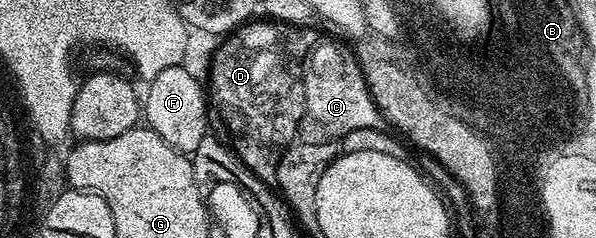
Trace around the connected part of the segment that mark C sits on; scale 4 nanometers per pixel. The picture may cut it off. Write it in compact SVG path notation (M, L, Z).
M322 39L311 49L303 65L304 116L299 123L298 141L305 145L334 143L351 133L388 127L368 89L356 53L339 42Z

